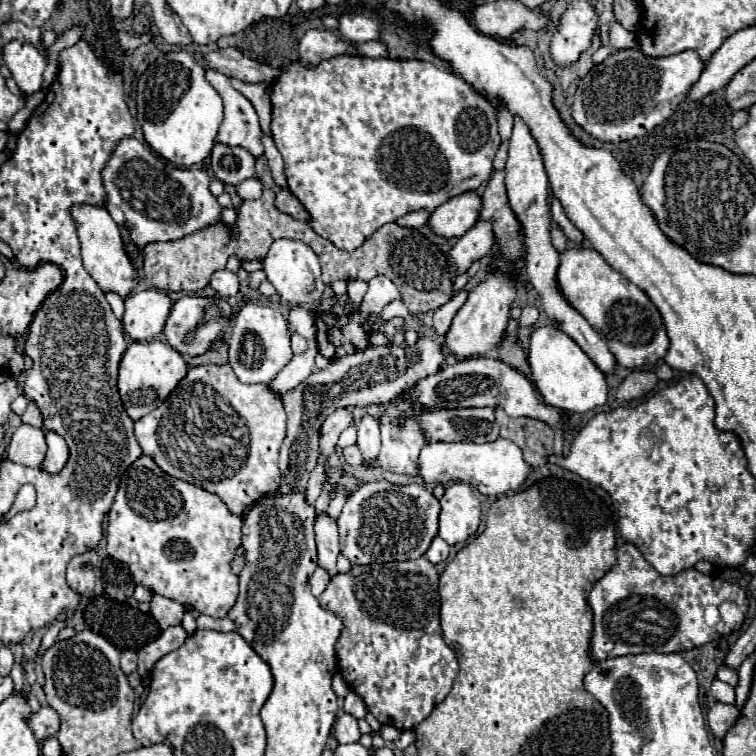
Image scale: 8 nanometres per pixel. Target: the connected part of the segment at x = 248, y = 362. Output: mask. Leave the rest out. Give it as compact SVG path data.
M248 302L240 308L234 324L232 338L228 340L230 366L244 384L270 384L276 374L292 360L288 320L270 306L258 306Z

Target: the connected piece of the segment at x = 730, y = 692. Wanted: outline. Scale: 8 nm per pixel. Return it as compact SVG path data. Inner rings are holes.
M714 680L710 690L712 690L712 694L714 694L714 698L718 702L722 702L722 704L734 704L734 688L730 684L724 684L720 680Z

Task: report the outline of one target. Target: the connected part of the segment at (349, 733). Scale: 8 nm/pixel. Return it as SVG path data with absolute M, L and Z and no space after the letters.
M342 712L342 714L336 718L336 724L334 724L334 736L336 736L338 744L352 744L352 742L358 742L360 730L358 730L356 718L352 718L350 714Z

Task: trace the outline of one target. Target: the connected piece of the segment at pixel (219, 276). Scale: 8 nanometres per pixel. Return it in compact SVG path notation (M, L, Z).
M224 268L224 270L218 270L218 272L212 274L210 286L212 286L222 298L232 298L232 296L236 296L236 292L238 292L238 288L240 288L240 280L238 280L238 276L236 276L234 272L230 272L230 270Z

